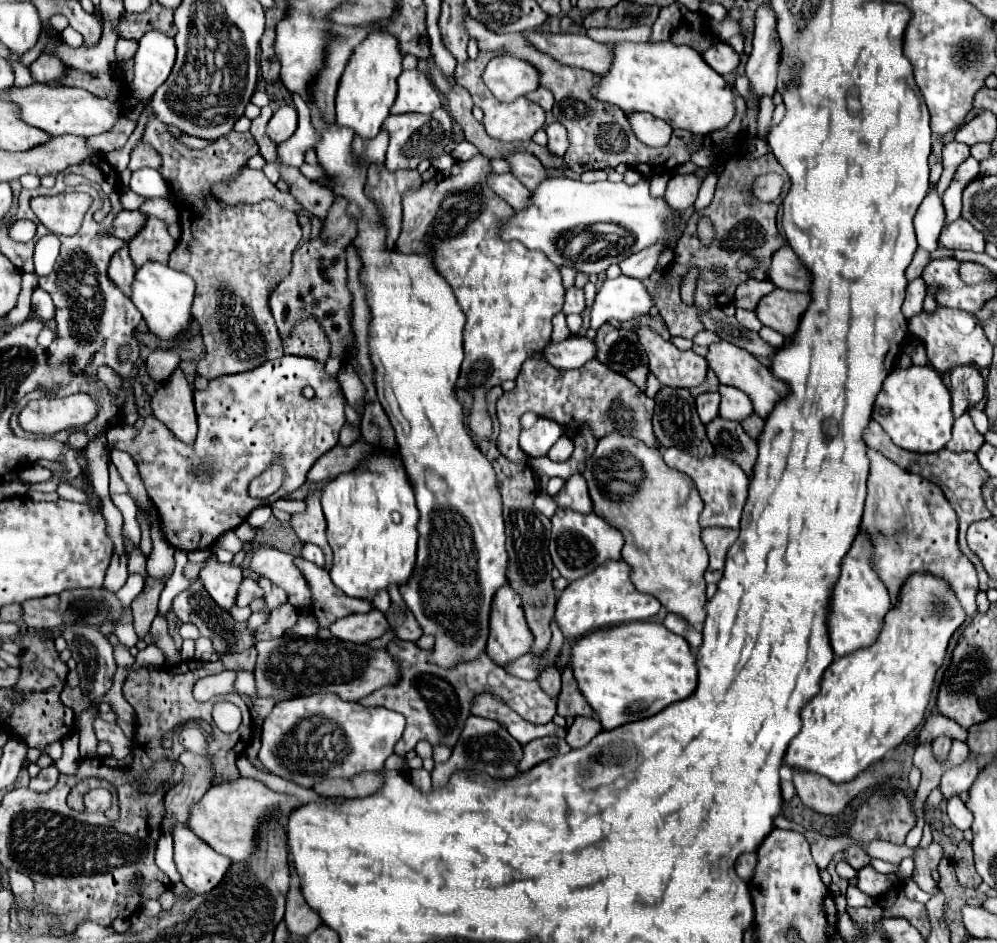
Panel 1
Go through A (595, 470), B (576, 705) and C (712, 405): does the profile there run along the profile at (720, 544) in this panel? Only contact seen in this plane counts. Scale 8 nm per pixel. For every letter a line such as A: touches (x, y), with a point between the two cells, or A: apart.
A: touches (707, 554)
B: apart
C: apart

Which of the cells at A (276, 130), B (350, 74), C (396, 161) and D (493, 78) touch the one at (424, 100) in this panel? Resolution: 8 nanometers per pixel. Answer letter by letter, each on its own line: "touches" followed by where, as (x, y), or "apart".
A: apart
B: touches (396, 92)
C: touches (416, 112)
D: apart

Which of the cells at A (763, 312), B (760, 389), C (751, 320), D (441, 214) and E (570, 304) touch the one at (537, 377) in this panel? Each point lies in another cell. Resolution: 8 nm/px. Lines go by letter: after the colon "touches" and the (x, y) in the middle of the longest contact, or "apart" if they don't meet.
A: apart
B: apart
C: apart
D: touches (522, 364)
E: apart

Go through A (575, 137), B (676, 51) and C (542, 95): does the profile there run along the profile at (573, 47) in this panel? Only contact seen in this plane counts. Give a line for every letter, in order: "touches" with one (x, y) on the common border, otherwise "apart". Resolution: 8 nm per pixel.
A: touches (555, 59)
B: touches (610, 61)
C: apart

